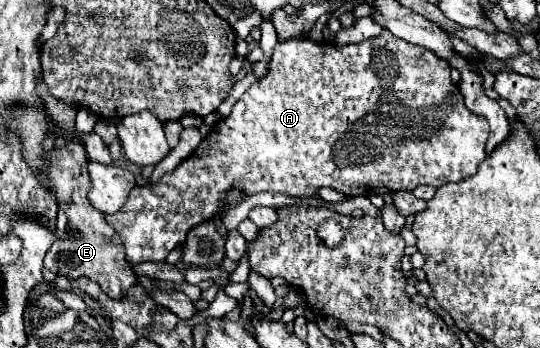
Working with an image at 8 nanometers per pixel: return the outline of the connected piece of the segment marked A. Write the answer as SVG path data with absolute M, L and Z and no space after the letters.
M384 29L376 39L366 39L360 43L350 43L350 45L340 45L336 47L330 41L312 41L308 37L292 37L286 41L276 43L274 47L274 55L270 59L268 65L268 73L258 79L242 97L240 101L232 107L232 113L224 119L220 119L212 131L208 133L208 137L202 139L202 143L196 147L196 151L184 159L172 173L166 173L158 183L154 185L144 185L144 187L134 187L128 195L128 203L124 203L124 207L114 213L108 215L106 221L108 225L116 231L116 235L122 239L124 247L126 247L126 261L130 263L142 263L142 261L164 261L168 257L168 253L184 241L186 233L196 227L202 221L214 219L220 209L222 209L222 199L226 195L226 191L230 191L232 187L242 189L246 195L254 195L260 191L278 191L284 195L292 195L292 197L312 197L316 195L316 189L320 187L330 187L334 191L344 193L346 197L356 197L356 195L384 195L384 193L396 193L396 191L414 191L418 185L432 185L432 187L442 187L446 183L456 183L462 181L470 175L474 175L478 171L478 165L486 159L486 145L488 139L488 121L484 117L476 117L472 111L468 111L468 107L464 105L464 99L458 91L458 87L452 83L450 79L450 65L448 61L432 55L432 51L424 49L424 47L416 47L412 43L406 43L402 39L396 39L388 29Z

